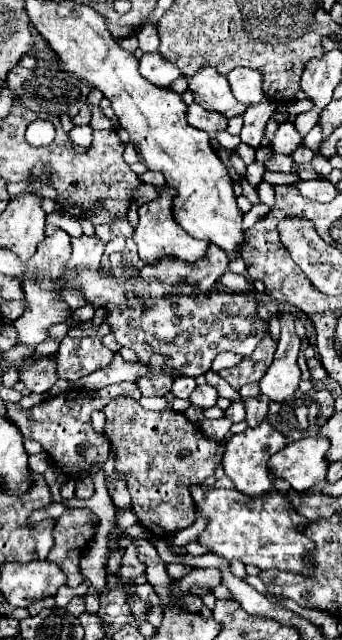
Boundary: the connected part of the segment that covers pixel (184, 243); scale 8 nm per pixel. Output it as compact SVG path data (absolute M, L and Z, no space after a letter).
M164 190L160 192L160 196L154 200L154 202L148 202L148 204L142 204L138 208L138 226L136 226L136 234L134 234L134 242L138 244L138 254L140 258L154 266L158 264L162 258L176 258L176 260L184 260L188 264L194 264L198 262L200 258L204 258L210 242L206 240L196 240L192 238L188 232L184 232L182 226L178 226L178 222L174 220L174 214L172 214L172 200L174 200L174 190Z

